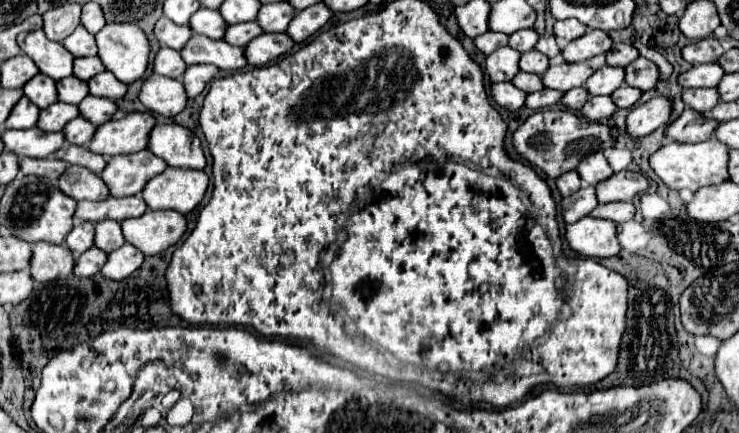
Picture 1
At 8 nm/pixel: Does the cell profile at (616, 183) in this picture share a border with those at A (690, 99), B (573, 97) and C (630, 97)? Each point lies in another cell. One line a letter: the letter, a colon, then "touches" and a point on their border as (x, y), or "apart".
A: apart
B: apart
C: apart

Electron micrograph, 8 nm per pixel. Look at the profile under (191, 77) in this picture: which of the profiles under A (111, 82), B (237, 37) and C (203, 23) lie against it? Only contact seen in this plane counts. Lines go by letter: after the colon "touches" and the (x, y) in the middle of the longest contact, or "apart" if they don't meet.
A: apart
B: apart
C: apart

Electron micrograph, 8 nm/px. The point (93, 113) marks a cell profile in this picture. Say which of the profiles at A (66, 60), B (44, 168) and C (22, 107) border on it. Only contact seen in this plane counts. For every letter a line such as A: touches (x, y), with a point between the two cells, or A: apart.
A: apart
B: apart
C: apart

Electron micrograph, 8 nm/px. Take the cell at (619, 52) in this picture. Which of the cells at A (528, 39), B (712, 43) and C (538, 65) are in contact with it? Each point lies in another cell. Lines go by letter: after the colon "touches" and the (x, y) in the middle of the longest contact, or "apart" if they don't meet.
A: apart
B: apart
C: apart

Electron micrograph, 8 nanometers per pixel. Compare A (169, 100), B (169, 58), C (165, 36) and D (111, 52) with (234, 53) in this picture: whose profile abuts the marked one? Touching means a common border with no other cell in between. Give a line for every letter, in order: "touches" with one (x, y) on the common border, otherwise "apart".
A: apart
B: touches (182, 58)
C: touches (187, 41)
D: apart

